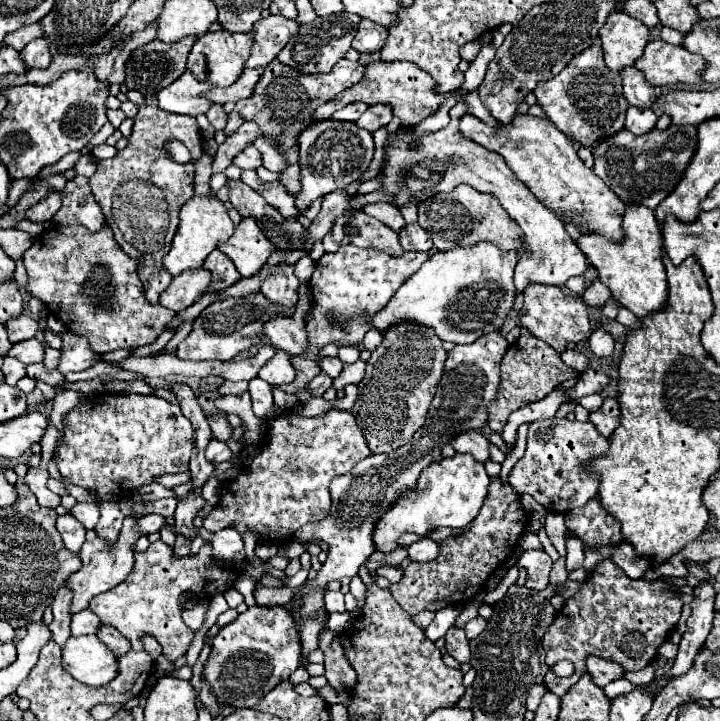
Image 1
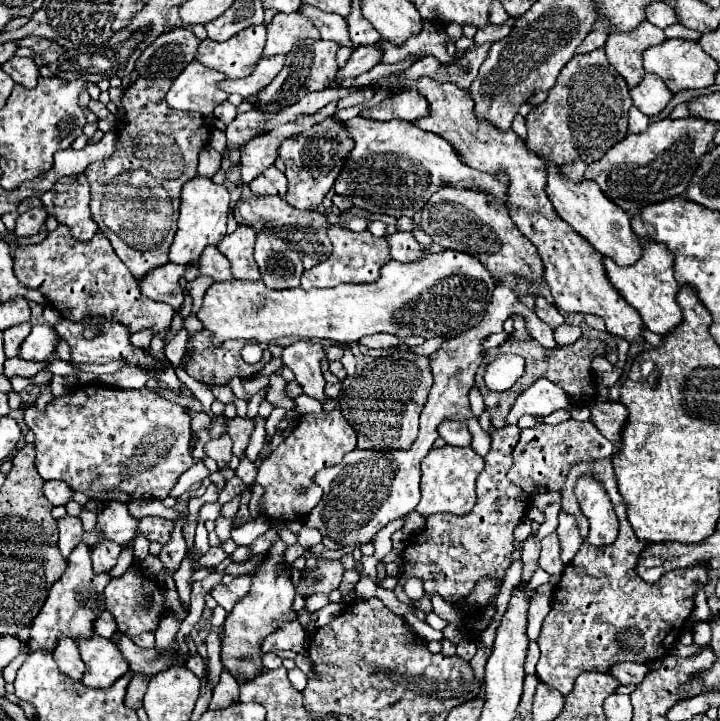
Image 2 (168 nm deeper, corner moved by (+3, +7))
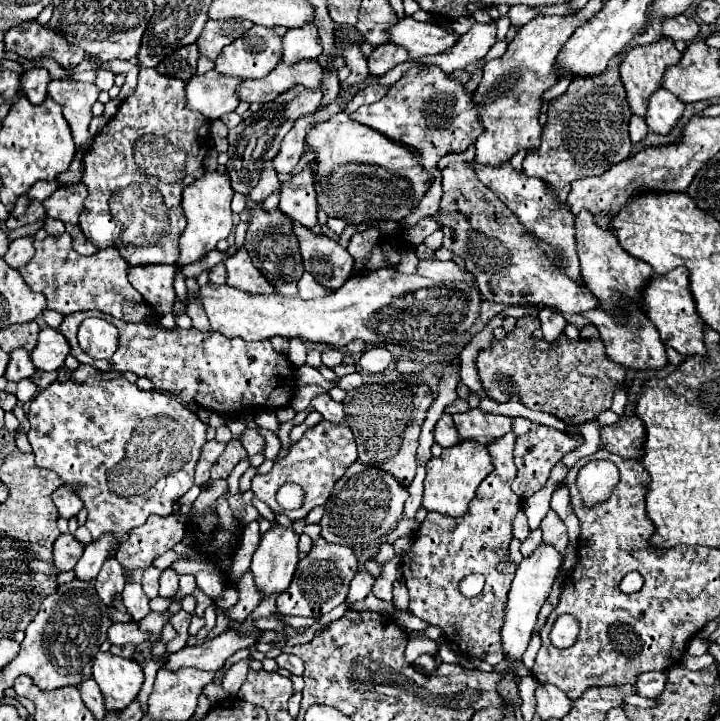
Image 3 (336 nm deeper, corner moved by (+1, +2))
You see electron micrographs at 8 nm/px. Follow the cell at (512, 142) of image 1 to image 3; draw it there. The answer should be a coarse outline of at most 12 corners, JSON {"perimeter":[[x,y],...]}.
{"perimeter":[[582,209],[574,221],[582,277],[604,309],[638,301],[652,267]]}

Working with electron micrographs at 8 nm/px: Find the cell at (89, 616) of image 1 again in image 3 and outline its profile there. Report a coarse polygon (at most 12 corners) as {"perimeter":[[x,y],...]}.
{"perimeter":[[138,623],[110,625],[108,639],[114,645],[140,645],[154,641]]}

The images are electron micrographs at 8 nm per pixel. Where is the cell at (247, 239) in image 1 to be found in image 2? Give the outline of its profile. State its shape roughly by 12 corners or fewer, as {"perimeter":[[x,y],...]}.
{"perimeter":[[238,226],[216,246],[234,278],[262,280],[252,250],[256,230]]}

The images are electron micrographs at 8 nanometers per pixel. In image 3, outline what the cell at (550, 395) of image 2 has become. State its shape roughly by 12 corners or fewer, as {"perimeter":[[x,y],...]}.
{"perimeter":[[482,413],[454,415],[464,439],[504,437],[514,417]]}

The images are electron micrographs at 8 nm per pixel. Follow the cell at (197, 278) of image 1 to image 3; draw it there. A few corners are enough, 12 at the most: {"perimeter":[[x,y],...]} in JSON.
{"perimeter":[[176,265],[130,267],[130,285],[172,313]]}

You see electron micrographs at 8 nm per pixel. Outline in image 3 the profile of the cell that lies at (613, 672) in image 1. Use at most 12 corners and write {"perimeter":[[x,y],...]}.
{"perimeter":[[664,671],[640,673],[636,693],[656,699],[664,689]]}

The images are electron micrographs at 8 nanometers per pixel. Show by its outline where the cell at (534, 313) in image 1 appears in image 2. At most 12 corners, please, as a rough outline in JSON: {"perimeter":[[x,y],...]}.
{"perimeter":[[536,296],[534,312],[550,328],[564,324],[554,304]]}

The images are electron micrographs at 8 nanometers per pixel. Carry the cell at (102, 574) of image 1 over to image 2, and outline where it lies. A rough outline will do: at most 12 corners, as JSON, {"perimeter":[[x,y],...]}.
{"perimeter":[[74,548],[30,624],[30,652],[94,636],[108,574]]}

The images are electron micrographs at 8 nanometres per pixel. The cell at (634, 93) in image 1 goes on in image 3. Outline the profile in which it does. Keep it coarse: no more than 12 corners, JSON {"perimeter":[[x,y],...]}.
{"perimeter":[[666,89],[648,99],[650,131],[668,133],[684,103]]}

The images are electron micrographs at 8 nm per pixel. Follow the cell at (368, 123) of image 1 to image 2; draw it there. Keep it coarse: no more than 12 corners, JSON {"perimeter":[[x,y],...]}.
{"perimeter":[[416,88],[394,92],[362,110],[370,120],[414,122],[430,114]]}

